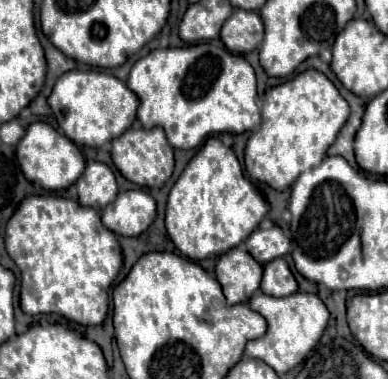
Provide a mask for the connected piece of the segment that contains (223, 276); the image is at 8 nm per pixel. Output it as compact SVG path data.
M241 247L223 253L215 265L217 281L229 305L247 303L251 295L259 289L263 267Z

